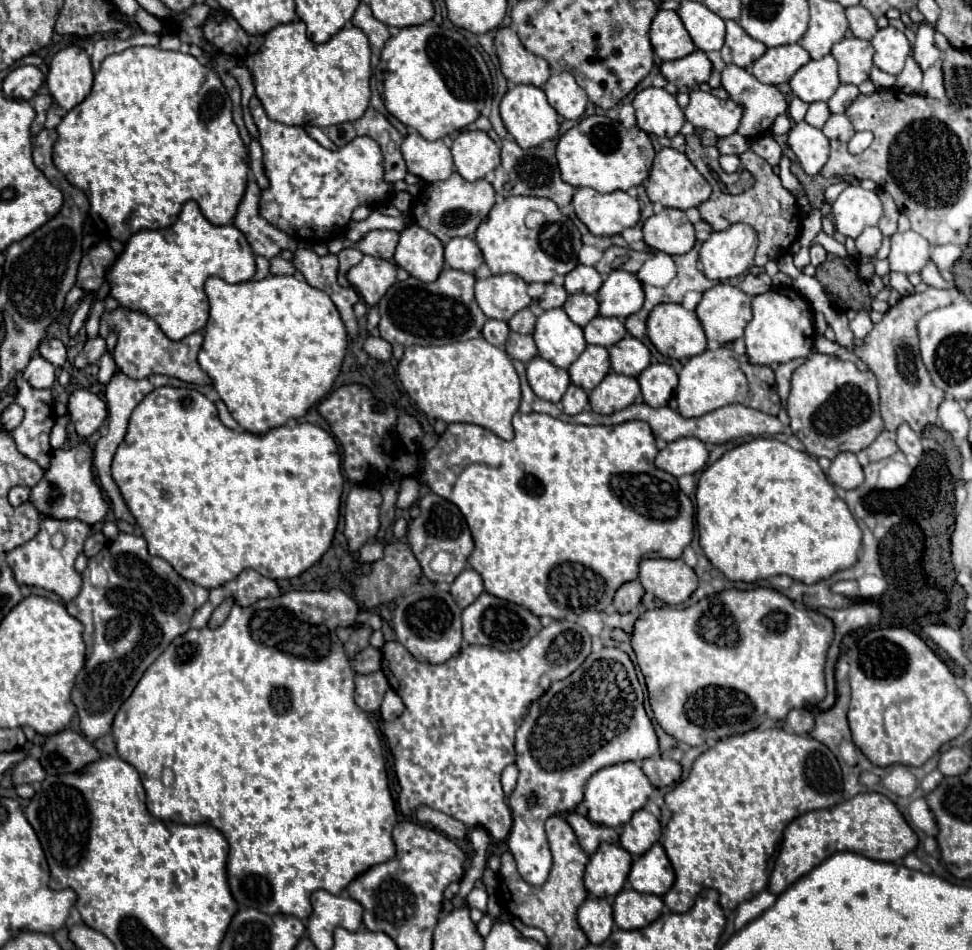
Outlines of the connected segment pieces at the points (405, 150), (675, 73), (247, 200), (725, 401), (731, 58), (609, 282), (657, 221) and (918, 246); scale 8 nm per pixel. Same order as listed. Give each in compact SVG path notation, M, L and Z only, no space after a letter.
M409 133L401 145L401 153L409 173L427 183L445 181L453 173L451 151L441 139L427 141L419 133Z
M693 51L691 55L675 61L661 63L661 73L667 77L669 83L677 85L679 89L693 89L695 85L707 83L711 77L713 65L705 51Z
M249 181L247 193L239 205L235 227L243 231L253 251L265 259L277 257L281 251L295 251L297 239L269 225L263 217L259 217L259 185Z
M723 345L717 351L705 351L683 363L683 371L679 373L677 403L679 403L679 413L683 417L699 417L709 413L711 409L719 409L731 403L741 403L751 407L753 401L749 393L749 383L739 367L739 361L733 357L731 347Z
M727 21L727 37L721 49L721 57L725 63L749 69L765 51L767 47L761 41L751 39L735 21Z
M613 271L607 275L603 287L597 293L599 313L603 317L625 319L643 307L643 285L629 271Z
M665 209L643 223L643 241L657 251L683 255L695 245L695 229L681 209Z
M915 231L895 233L891 237L891 253L889 253L889 265L891 271L899 273L919 273L931 259L929 243Z

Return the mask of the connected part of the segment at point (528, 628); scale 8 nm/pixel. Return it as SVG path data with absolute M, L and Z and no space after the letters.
M489 593L479 595L479 599L463 611L463 639L467 643L479 643L495 647L499 651L511 651L525 647L539 631L541 631L541 621L529 609L503 601Z

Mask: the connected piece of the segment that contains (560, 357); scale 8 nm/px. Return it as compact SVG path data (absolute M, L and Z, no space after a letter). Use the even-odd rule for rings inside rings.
M563 309L545 311L537 319L533 339L539 355L561 369L569 369L587 347L583 329L575 325Z

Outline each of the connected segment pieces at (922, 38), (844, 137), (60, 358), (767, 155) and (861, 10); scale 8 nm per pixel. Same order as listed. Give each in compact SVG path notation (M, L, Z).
M927 23L919 25L919 29L917 29L913 59L917 61L921 71L927 71L931 65L935 65L941 59L941 51L937 49L935 39L933 39L933 29Z
M831 115L827 123L823 125L823 133L829 139L839 139L839 141L849 141L855 135L855 129L851 127L851 121L845 115Z
M45 339L39 345L39 353L47 361L51 361L55 367L61 367L67 361L67 349L65 349L65 345L59 339Z
M761 135L759 139L751 141L751 149L761 155L769 165L779 165L781 159L781 147L777 145L777 141L773 139L773 135Z
M863 5L849 7L849 9L845 9L845 13L847 13L849 27L851 27L851 31L853 31L855 37L869 41L875 35L875 31L879 31L875 17Z

